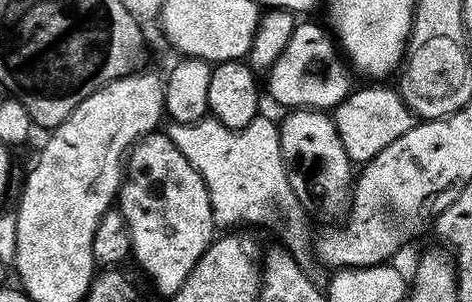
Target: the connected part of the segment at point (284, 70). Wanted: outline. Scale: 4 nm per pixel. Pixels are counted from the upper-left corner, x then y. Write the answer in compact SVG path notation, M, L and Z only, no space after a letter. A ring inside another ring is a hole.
M297 23L296 29L290 34L290 42L286 42L282 54L278 54L278 58L266 73L268 92L272 95L273 102L281 104L284 110L319 109L323 105L320 103L324 100L324 88L318 81L312 80L316 76L316 68L314 65L308 64L311 60L316 64L321 64L324 68L333 68L336 72L346 68L345 61L338 51L337 41L323 27L321 28L316 24ZM303 64L308 65L303 68Z

